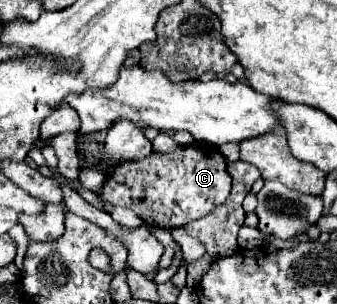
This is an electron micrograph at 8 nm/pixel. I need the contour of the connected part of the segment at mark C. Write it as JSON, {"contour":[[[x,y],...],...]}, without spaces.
{"contour":[[[194,142],[190,146],[178,146],[178,150],[170,154],[152,152],[140,162],[120,164],[102,186],[102,198],[138,212],[148,226],[176,228],[206,216],[212,208],[222,204],[230,194],[230,186],[230,174],[220,150],[204,142]]]}

